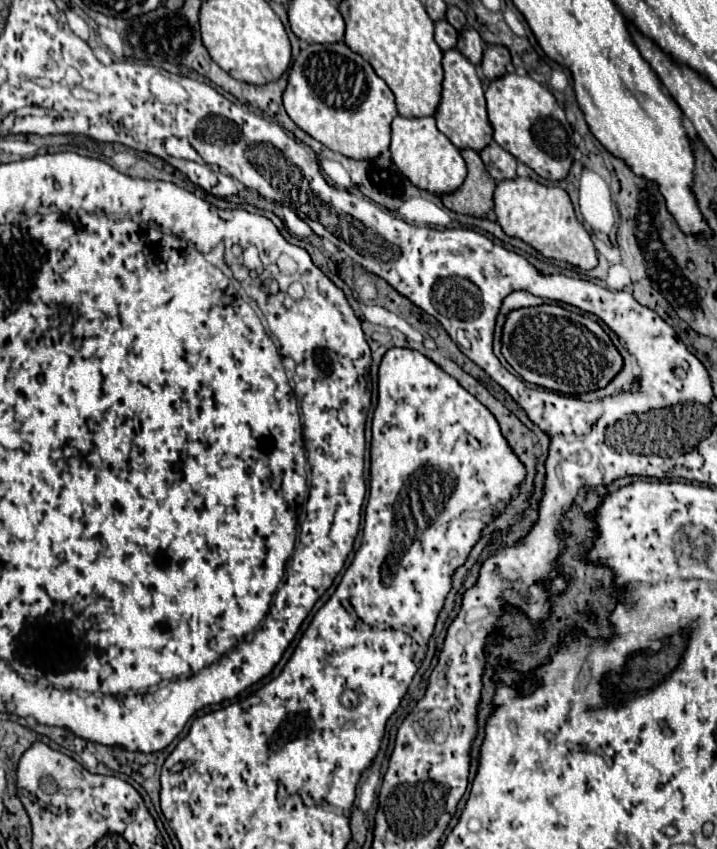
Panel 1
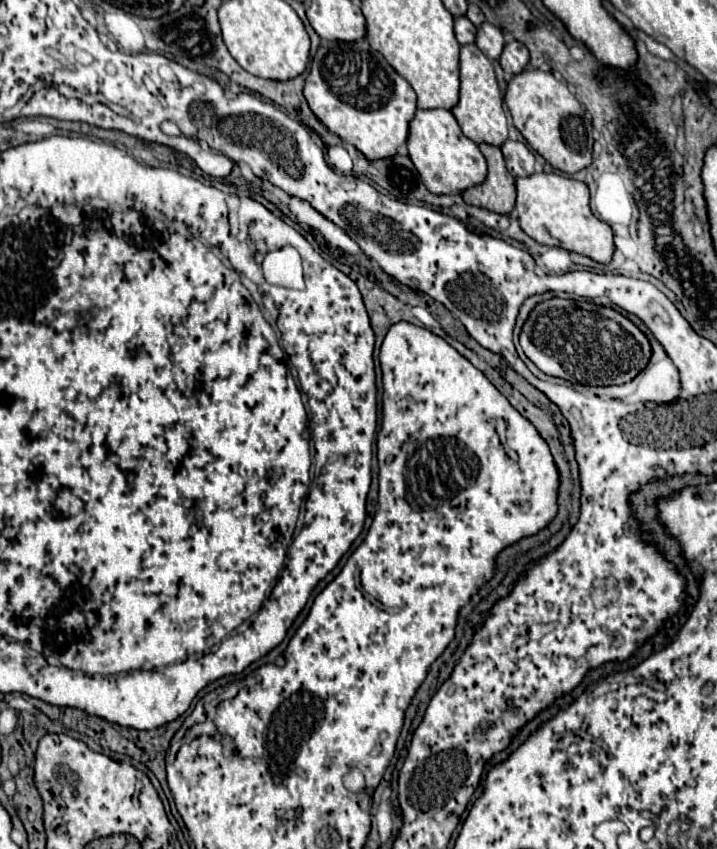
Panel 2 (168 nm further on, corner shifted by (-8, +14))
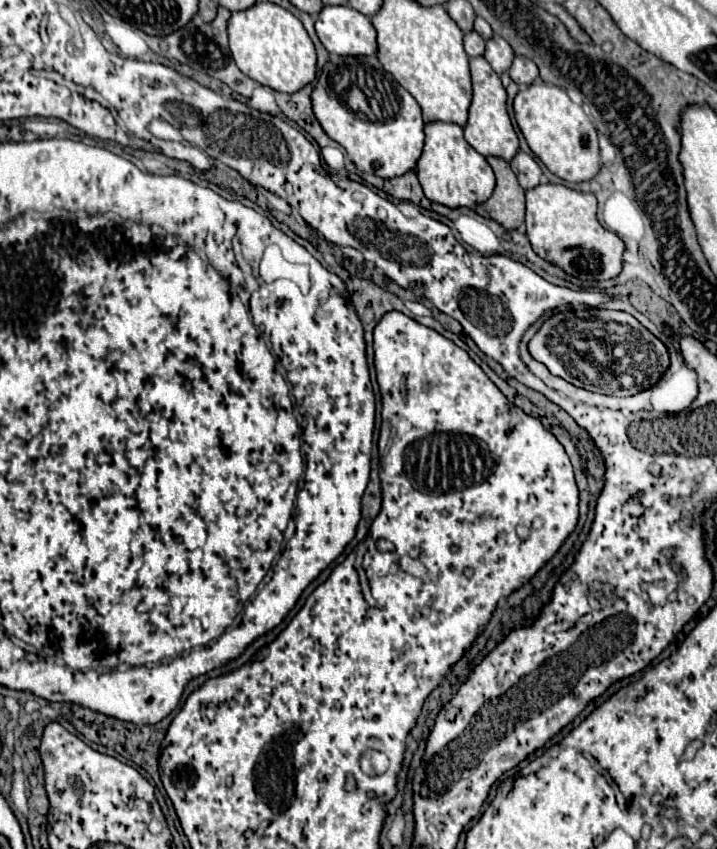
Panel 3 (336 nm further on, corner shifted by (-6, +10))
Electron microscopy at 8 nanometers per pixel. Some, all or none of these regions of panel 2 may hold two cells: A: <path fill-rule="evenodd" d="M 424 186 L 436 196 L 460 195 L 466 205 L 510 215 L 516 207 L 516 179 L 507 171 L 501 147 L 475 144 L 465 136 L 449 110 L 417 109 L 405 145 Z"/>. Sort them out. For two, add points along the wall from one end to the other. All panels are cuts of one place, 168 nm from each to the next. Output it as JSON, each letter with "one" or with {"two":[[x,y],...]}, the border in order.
{"A":{"two":[[479,145],[480,152],[487,164],[486,175],[480,183],[465,189],[459,194]]}}

